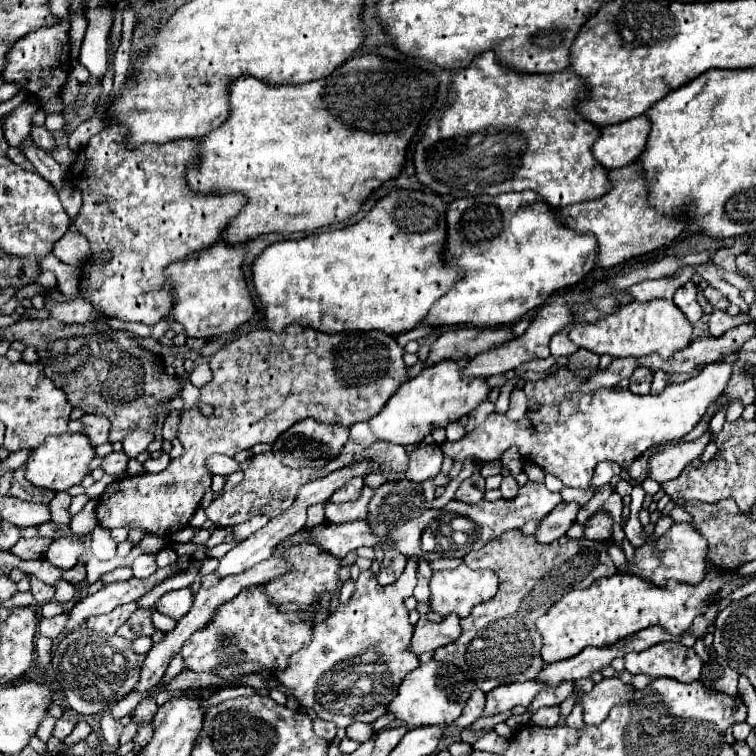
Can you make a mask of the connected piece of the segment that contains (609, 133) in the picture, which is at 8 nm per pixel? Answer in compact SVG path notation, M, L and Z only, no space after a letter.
M647 116L635 120L625 120L623 124L613 124L601 128L601 136L593 146L593 154L605 168L623 168L643 154L647 138L651 132L651 122Z

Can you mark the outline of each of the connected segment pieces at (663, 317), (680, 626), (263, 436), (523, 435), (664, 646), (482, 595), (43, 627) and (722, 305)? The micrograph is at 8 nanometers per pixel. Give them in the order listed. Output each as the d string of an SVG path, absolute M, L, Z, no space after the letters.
M651 300L651 302L631 302L627 306L621 306L615 314L605 316L605 320L573 328L569 332L569 338L573 344L577 344L579 348L587 348L593 354L599 356L609 354L613 358L625 358L625 356L645 356L651 352L671 356L673 352L685 348L691 342L691 334L693 334L691 322L673 302Z
M707 564L707 574L697 586L669 580L669 588L659 588L649 580L623 572L617 572L609 578L599 578L585 590L571 590L569 594L565 594L557 604L549 608L545 616L535 622L537 630L543 634L541 656L545 662L565 660L577 656L587 646L611 646L615 640L631 636L649 626L661 626L669 634L679 636L691 626L697 616L709 610L709 606L717 600L723 582L731 578L731 572L715 568L713 564Z
M299 324L287 326L275 334L271 330L253 330L229 344L225 344L211 358L213 380L201 388L201 402L213 406L213 414L205 416L199 408L185 410L179 424L179 442L183 442L183 454L173 458L167 470L159 474L141 474L117 478L97 500L97 520L103 528L139 528L155 536L171 536L183 530L201 498L211 488L213 474L205 468L205 460L211 454L235 456L241 450L253 448L261 442L275 442L291 424L315 418L325 424L353 426L355 422L377 416L395 390L407 380L407 366L403 364L401 346L393 336L385 332L339 332L323 334Z
M713 362L685 382L667 384L667 388L657 396L637 396L621 388L603 388L599 392L583 394L581 384L585 384L585 380L579 380L567 368L559 368L551 378L525 384L525 394L541 404L537 410L529 410L517 422L507 420L505 414L493 412L479 430L473 430L457 442L445 442L443 452L453 460L465 460L471 456L479 462L491 462L501 458L507 448L517 446L525 460L537 462L565 486L587 488L593 478L593 468L599 462L613 460L621 468L627 468L647 448L689 434L705 416L707 408L723 394L731 374L733 364Z
M661 642L625 656L625 670L631 674L645 674L651 678L667 676L683 683L699 680L702 667L703 662L695 650L685 648L681 642Z
M461 564L455 570L443 570L443 572L433 572L431 580L431 598L429 606L431 612L437 612L439 616L447 616L455 612L459 618L467 618L473 610L473 606L491 600L497 594L497 576L491 570L471 570L469 566Z
M67 614L55 616L51 620L41 618L41 622L39 622L39 634L47 636L47 638L57 638L65 630L65 626L67 626Z
M707 286L707 288L703 290L703 296L707 298L707 302L709 302L713 308L719 308L719 310L729 308L729 300L727 300L719 290L715 290L713 286Z

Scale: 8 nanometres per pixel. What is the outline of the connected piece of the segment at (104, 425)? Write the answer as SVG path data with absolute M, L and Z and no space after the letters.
M85 414L81 420L85 424L83 432L89 436L89 440L91 440L93 446L99 446L99 444L107 442L107 436L109 436L109 430L111 430L111 422L105 416Z

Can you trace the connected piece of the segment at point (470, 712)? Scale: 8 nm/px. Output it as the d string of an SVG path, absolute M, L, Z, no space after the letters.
M475 688L469 696L469 700L465 702L465 708L463 708L463 714L455 720L455 726L459 728L469 728L481 714L483 714L483 708L485 708L485 694Z

